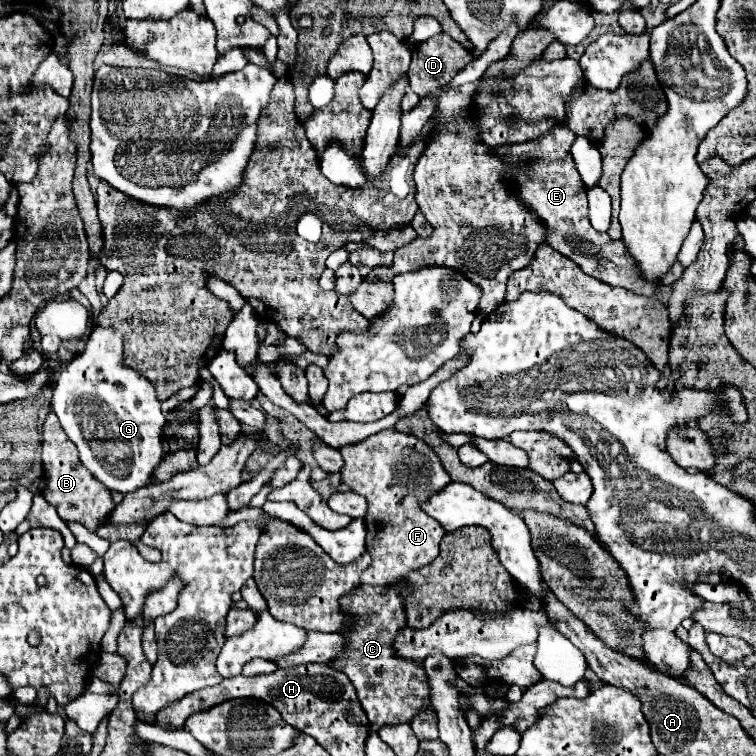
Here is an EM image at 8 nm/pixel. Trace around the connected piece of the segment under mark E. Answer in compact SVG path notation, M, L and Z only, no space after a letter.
M557 126L547 136L541 136L539 140L497 146L495 150L505 160L511 160L511 162L519 162L525 158L533 162L533 168L527 174L517 172L513 182L523 204L527 204L543 222L547 222L549 246L553 246L557 252L561 252L563 256L579 264L579 268L585 274L605 284L625 288L641 296L653 296L653 292L657 290L657 284L643 284L643 280L639 280L639 272L635 272L635 264L631 264L631 256L627 256L623 242L611 240L607 232L597 232L589 222L587 188L577 172L577 166L571 154L571 146L575 138L577 136L567 126Z

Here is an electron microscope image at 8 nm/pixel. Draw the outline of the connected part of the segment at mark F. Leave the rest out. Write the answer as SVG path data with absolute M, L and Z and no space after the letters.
M389 428L359 444L343 446L341 454L345 460L341 468L341 482L367 500L365 526L371 564L361 574L361 584L395 584L409 572L431 564L439 556L439 542L445 530L437 520L423 512L421 504L451 482L435 450L417 436Z

